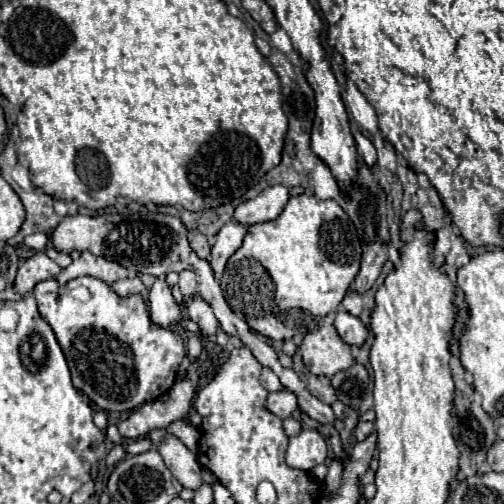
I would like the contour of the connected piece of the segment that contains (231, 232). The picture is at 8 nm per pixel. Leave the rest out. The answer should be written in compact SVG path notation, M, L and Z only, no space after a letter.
M238 222L224 224L222 230L216 234L214 244L212 244L212 258L210 258L216 280L222 278L224 266L226 266L228 258L240 248L240 244L244 240L244 234L246 234L246 228Z

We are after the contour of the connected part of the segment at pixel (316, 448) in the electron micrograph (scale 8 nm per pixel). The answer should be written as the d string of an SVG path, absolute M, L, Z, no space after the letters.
M302 428L300 434L290 438L288 452L286 452L286 464L290 468L298 468L304 472L310 472L314 466L322 464L326 460L326 440L318 430Z

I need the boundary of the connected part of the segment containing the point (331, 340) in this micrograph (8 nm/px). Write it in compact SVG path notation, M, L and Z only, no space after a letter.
M322 324L316 332L306 334L298 350L304 366L312 374L324 374L332 378L336 372L346 370L352 364L350 346L340 340L332 324Z

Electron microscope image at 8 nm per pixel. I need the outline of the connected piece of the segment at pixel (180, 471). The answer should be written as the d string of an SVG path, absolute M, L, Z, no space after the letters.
M166 434L164 442L160 444L160 454L168 466L168 470L176 476L176 480L190 490L198 490L202 486L202 466L176 436Z

